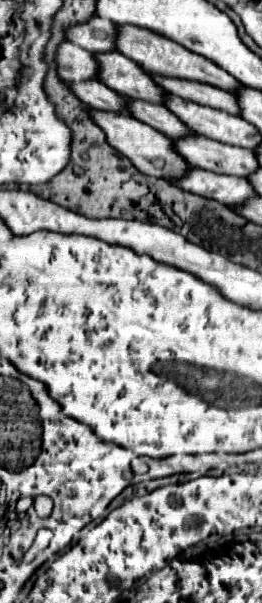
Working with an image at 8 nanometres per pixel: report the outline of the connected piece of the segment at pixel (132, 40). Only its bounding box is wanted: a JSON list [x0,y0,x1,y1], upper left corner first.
[115,24,239,92]

